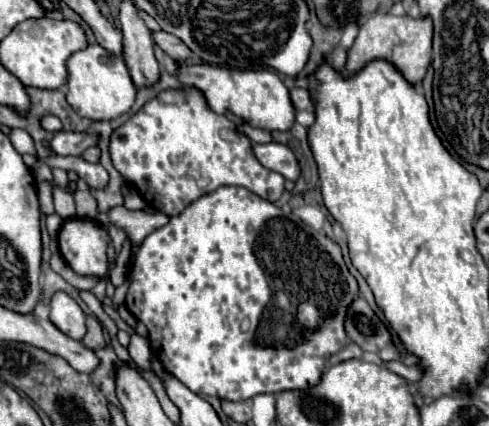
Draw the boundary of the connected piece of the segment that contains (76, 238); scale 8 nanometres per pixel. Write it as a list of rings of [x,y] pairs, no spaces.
[[[68,219],[60,229],[60,253],[78,275],[106,277],[106,245],[110,237],[104,227],[90,219]]]

